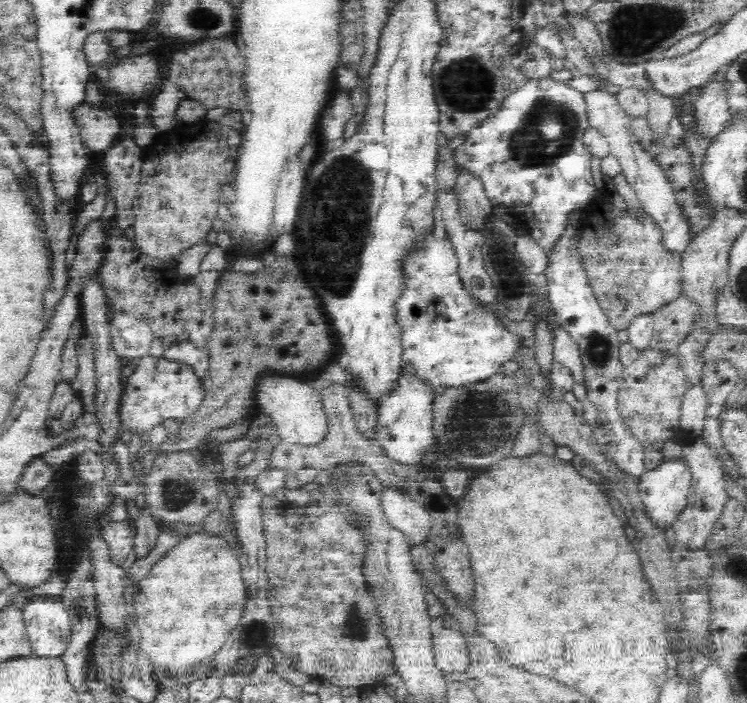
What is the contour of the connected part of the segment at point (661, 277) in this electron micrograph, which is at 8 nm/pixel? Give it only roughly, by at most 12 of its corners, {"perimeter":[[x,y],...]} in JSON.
{"perimeter":[[579,211],[575,252],[602,311],[626,330],[681,297],[681,259],[648,213]]}

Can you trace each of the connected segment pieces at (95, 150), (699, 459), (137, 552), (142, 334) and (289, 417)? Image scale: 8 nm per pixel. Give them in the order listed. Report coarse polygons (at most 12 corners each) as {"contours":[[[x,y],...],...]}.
{"contours":[[[84,102],[74,118],[84,148],[105,154],[121,140],[120,120]],[[702,439],[684,443],[694,478],[670,525],[676,540],[703,548],[729,496]],[[144,503],[133,523],[136,535],[131,559],[154,548],[161,528]],[[124,311],[111,312],[112,349],[121,359],[149,355],[154,335]],[[266,371],[254,412],[289,443],[318,444],[328,422],[314,387]]]}

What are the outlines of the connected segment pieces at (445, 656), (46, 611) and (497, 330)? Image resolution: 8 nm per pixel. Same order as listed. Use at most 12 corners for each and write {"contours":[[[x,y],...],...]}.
{"contours":[[[452,628],[430,631],[434,664],[462,673],[467,646]],[[56,596],[19,607],[35,656],[60,657],[70,615]],[[436,224],[399,260],[400,361],[426,388],[487,381],[517,337]]]}

